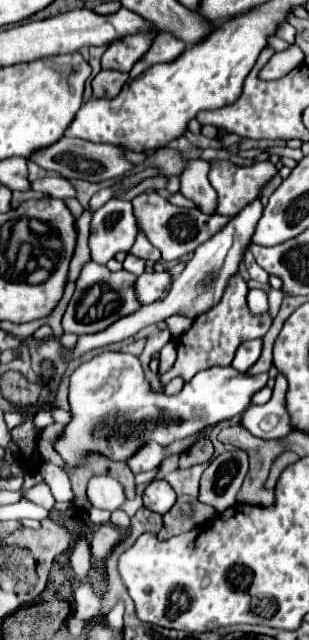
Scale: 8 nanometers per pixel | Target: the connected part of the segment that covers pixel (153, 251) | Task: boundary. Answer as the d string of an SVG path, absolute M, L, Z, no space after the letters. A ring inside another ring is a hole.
M137 233L137 239L135 239L135 245L131 247L131 253L133 255L137 255L137 257L141 257L141 259L149 259L149 261L159 261L161 259L161 253L159 253L159 249L157 247L153 247L151 243L149 243L149 239L145 237L145 233Z

